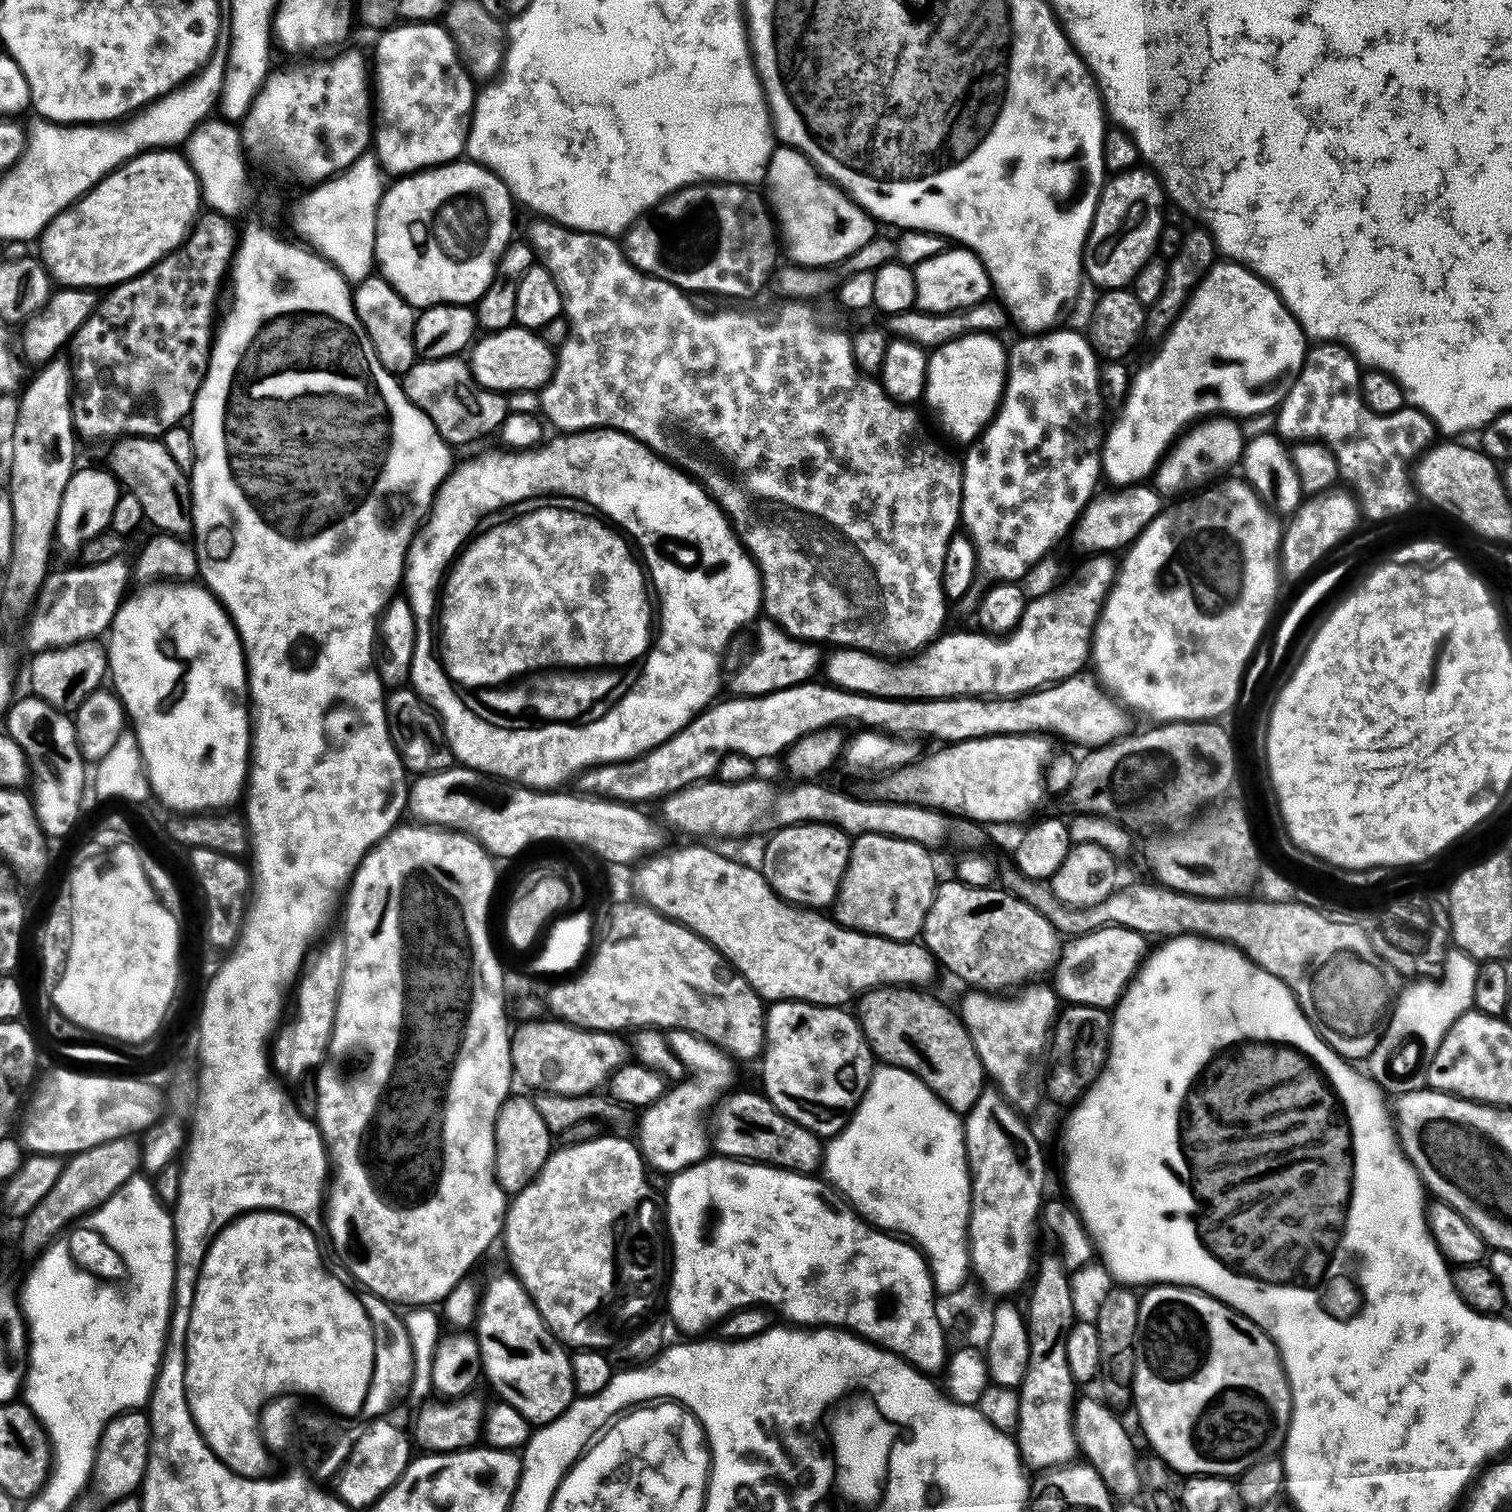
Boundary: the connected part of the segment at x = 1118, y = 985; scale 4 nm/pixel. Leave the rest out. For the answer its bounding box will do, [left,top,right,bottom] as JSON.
[1054,928,1149,1009]

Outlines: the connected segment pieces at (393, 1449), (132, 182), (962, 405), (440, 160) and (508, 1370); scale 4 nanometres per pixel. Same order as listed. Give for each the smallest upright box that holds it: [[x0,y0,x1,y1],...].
[[336,1418,411,1509],[38,150,202,290],[925,333,1008,443],[374,22,478,178],[475,1274,578,1426]]

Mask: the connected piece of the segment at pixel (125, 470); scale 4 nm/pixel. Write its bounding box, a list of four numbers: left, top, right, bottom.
[110,438,194,537]

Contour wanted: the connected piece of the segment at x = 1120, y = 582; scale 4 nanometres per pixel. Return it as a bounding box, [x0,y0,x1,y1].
[1091,479,1281,724]

